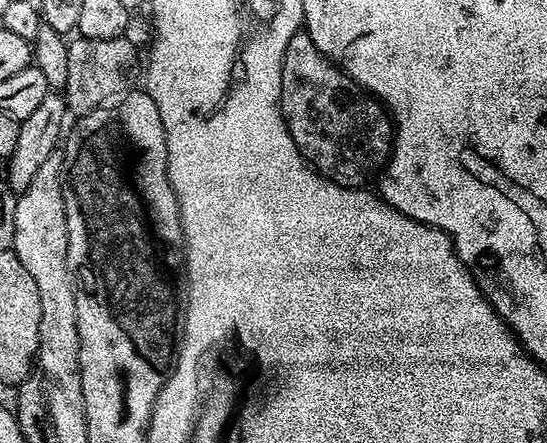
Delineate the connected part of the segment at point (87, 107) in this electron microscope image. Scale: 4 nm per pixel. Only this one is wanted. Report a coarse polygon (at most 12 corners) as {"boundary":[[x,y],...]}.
{"boundary":[[127,39],[68,42],[65,108],[115,107],[138,88]]}

